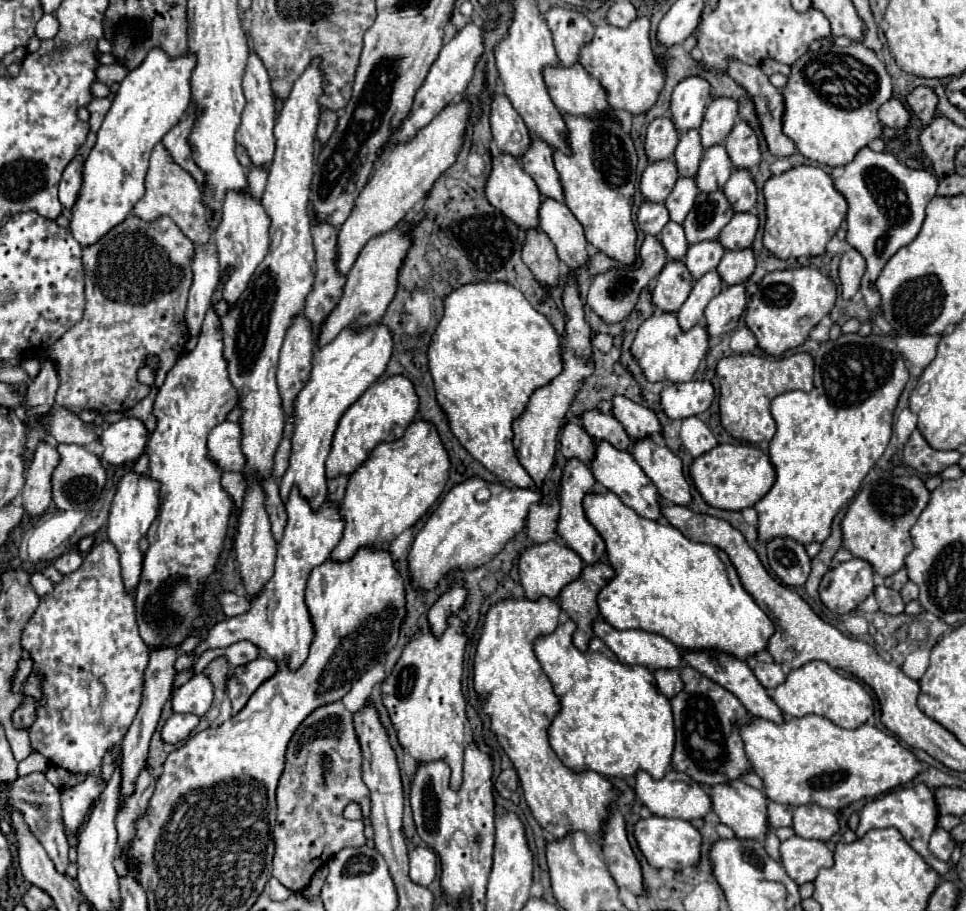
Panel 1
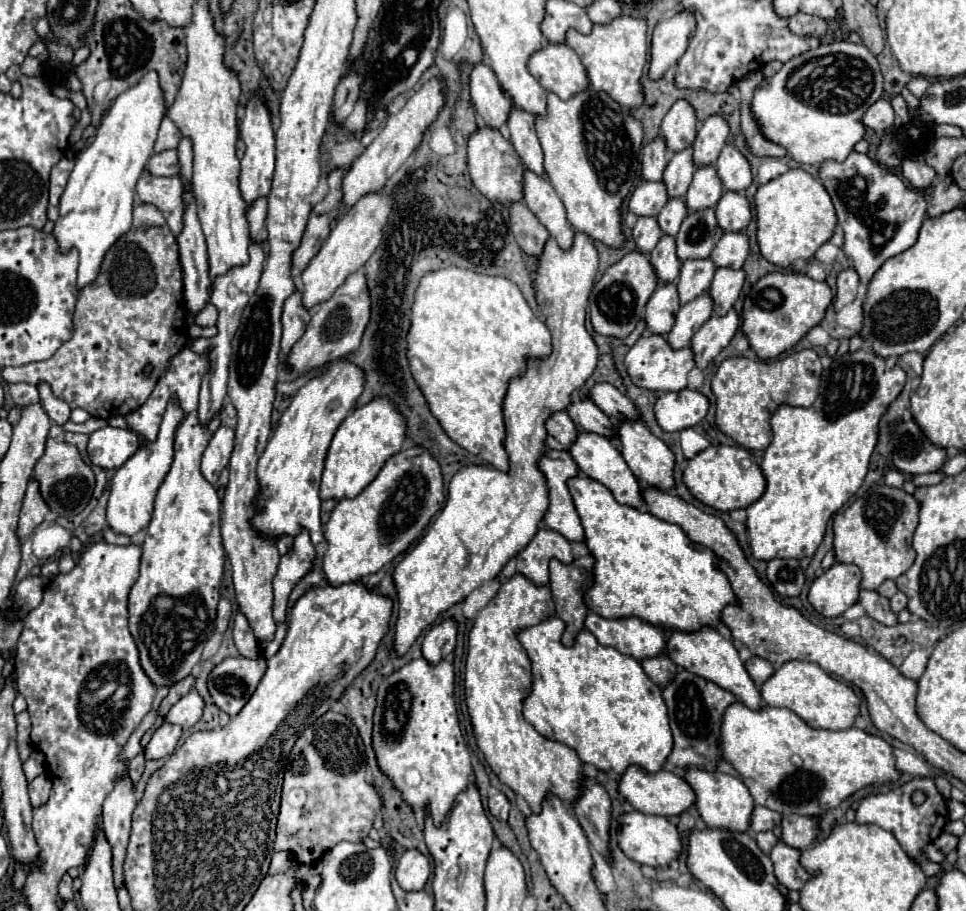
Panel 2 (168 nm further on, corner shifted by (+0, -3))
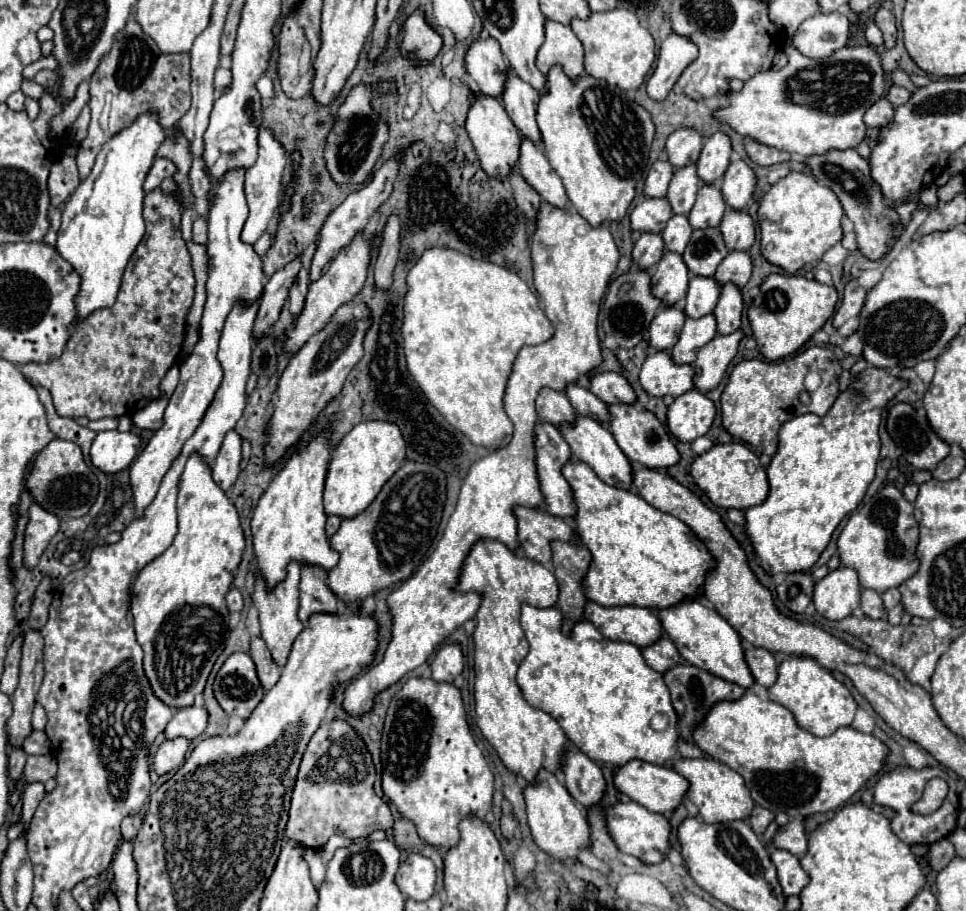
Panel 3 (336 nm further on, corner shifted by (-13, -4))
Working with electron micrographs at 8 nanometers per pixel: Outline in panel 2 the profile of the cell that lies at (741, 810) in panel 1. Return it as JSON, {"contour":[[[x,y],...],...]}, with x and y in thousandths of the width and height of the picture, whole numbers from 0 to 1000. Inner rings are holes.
{"contour":[[[712,843],[708,856],[720,869],[720,885],[725,889],[727,900],[735,909],[760,911],[760,913],[774,913],[776,911],[776,898],[781,891],[781,876],[766,854],[760,854],[760,852],[754,852],[747,847],[731,847],[725,843]]]}

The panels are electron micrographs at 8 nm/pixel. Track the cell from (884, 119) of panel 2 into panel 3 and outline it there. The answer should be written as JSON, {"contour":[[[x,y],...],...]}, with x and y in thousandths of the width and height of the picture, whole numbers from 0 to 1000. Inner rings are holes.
{"contour":[[[916,106],[906,111],[893,128],[898,139],[916,139],[922,131],[924,131],[924,115]]]}

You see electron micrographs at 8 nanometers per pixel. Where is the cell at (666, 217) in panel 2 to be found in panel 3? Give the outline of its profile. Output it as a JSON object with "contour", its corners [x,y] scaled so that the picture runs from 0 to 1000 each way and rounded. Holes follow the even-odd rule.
{"contour":[[[697,236],[686,254],[686,265],[688,265],[688,271],[690,276],[699,276],[699,278],[707,278],[711,267],[713,267],[713,260],[715,260],[717,251],[711,243],[709,236]]]}

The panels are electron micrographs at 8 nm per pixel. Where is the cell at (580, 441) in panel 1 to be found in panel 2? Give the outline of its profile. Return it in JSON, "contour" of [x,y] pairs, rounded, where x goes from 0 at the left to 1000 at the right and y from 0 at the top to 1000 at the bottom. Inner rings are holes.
{"contour":[[[576,452],[567,463],[567,479],[565,490],[571,494],[590,494],[590,485],[598,481],[598,470],[586,452]]]}

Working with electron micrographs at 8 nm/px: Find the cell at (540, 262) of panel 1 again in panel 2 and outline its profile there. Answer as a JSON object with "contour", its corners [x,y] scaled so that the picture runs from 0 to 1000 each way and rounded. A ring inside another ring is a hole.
{"contour":[[[542,222],[528,224],[528,246],[530,246],[530,257],[540,277],[545,277],[551,283],[557,283],[569,257]]]}

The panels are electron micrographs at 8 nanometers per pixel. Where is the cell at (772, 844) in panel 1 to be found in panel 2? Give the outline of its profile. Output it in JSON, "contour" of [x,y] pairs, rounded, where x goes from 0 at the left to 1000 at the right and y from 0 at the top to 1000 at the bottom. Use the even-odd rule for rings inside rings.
{"contour":[[[785,913],[783,918],[783,924],[785,924],[785,929],[789,931],[789,935],[791,937],[797,937],[797,933],[803,929],[803,924],[805,924],[805,920],[799,915],[799,913]]]}

